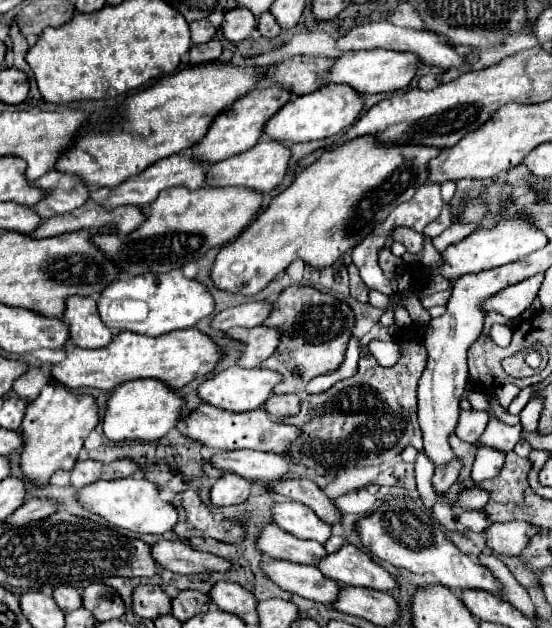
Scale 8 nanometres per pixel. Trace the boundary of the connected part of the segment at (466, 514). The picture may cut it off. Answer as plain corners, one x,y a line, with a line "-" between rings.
477,509
477,511
463,511
457,521
463,525
463,527
469,527
473,533
483,533
491,521
489,521
489,515
485,513
485,509

